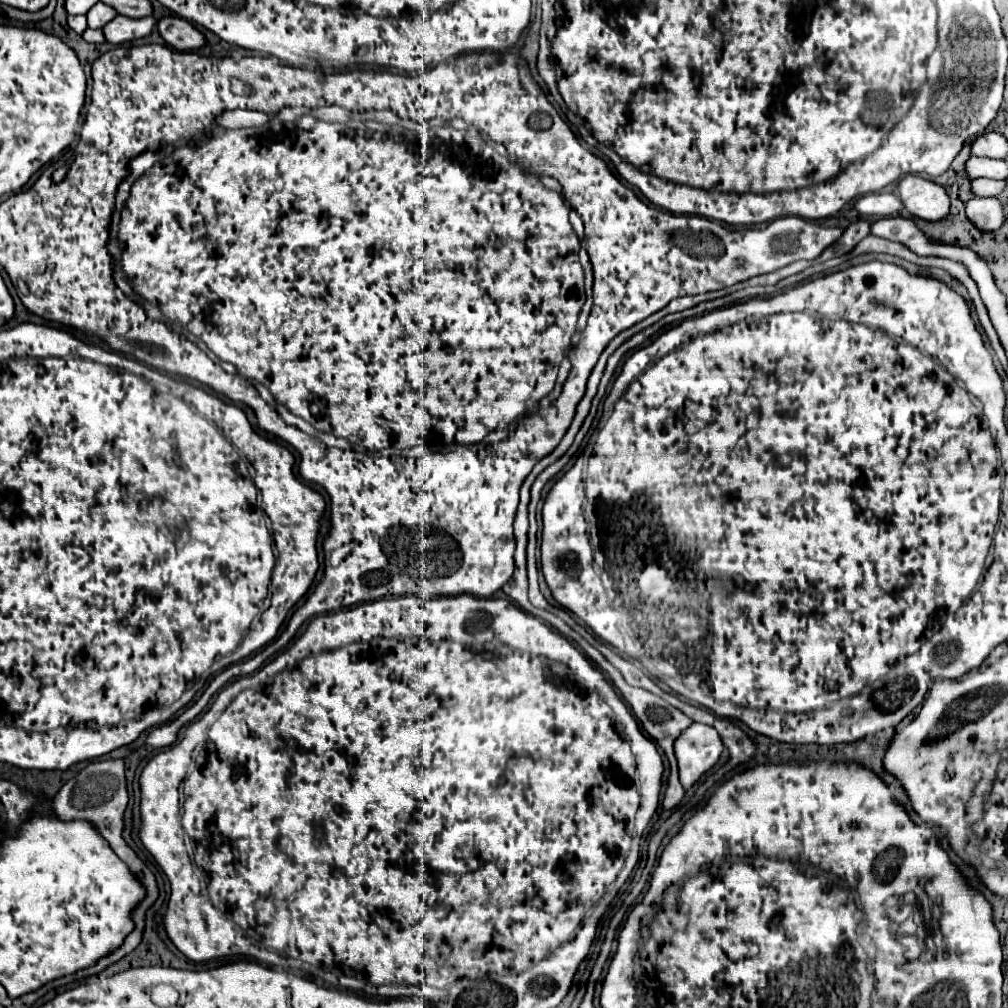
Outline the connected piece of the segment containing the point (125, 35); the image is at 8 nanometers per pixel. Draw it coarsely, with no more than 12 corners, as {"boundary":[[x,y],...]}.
{"boundary":[[115,16],[103,34],[111,44],[147,36],[155,18]]}

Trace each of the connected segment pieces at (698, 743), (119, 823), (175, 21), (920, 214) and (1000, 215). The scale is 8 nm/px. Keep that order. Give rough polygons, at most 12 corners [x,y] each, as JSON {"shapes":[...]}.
{"shapes":[[[693,722],[675,740],[683,788],[721,756],[715,728]],[[123,760],[91,762],[53,798],[59,820],[87,820],[145,888],[125,942],[75,980],[135,950],[157,898],[153,872],[121,838]],[[163,16],[157,30],[169,46],[191,52],[203,34],[179,16]],[[919,176],[897,184],[903,208],[921,220],[949,212],[945,188]],[[971,198],[967,218],[979,230],[997,230],[1005,206],[997,198]]]}

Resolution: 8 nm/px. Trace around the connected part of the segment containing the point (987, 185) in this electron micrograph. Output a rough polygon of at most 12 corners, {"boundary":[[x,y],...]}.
{"boundary":[[991,178],[971,180],[975,196],[997,196],[1003,190],[1003,180]]}

